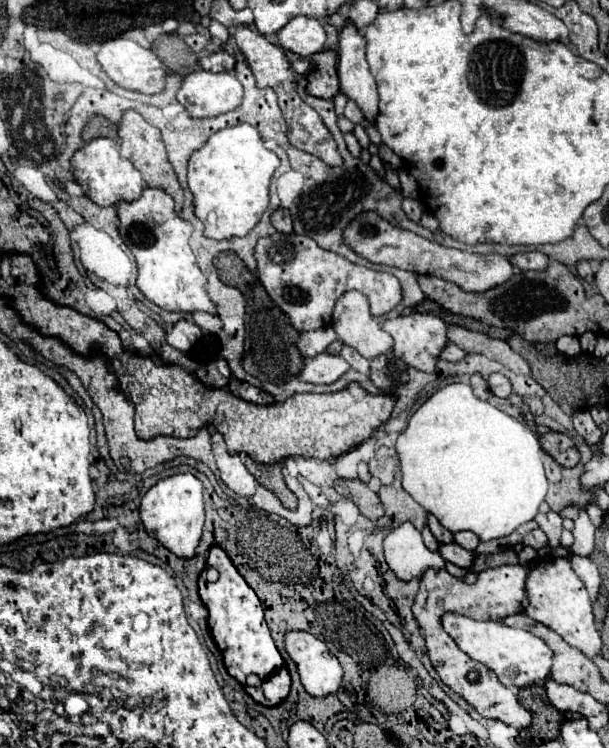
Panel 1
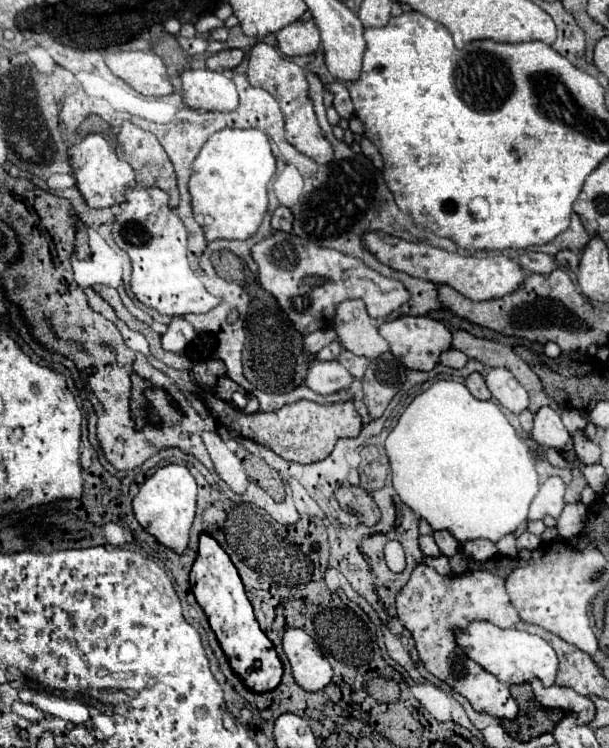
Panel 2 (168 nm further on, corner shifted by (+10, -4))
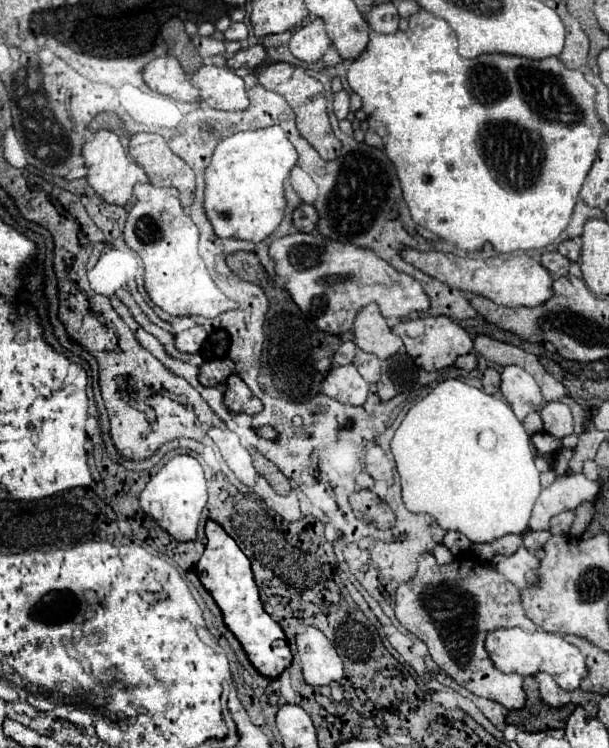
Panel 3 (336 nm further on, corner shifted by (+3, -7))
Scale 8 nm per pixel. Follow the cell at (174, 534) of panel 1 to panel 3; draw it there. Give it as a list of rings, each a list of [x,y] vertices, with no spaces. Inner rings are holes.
[[[175,456],[171,458],[145,486],[145,490],[139,496],[139,504],[149,514],[149,506],[153,502],[159,502],[163,506],[163,518],[159,526],[173,536],[177,542],[191,542],[195,540],[197,524],[203,506],[207,504],[207,488],[205,488],[205,476],[201,470],[201,464],[193,456]]]

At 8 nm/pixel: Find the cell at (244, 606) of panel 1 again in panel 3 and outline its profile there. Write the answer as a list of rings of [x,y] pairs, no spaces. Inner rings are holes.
[[[207,520],[205,532],[207,532],[207,546],[197,564],[199,580],[217,602],[223,614],[223,622],[235,634],[255,670],[275,680],[281,676],[285,668],[291,666],[291,650],[285,640],[285,634],[281,626],[275,620],[271,620],[271,616],[263,610],[263,604],[259,602],[259,590],[251,574],[251,564],[237,546],[237,542],[231,536],[227,536],[227,532],[213,520]]]

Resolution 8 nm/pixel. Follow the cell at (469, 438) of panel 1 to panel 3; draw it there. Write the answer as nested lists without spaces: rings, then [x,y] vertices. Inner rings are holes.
[[[443,380],[439,382],[423,400],[419,400],[409,412],[407,416],[403,418],[401,426],[397,428],[393,440],[391,440],[391,452],[395,456],[395,464],[397,464],[397,472],[401,476],[401,488],[403,488],[403,502],[407,506],[409,512],[427,512],[431,514],[437,524],[443,528],[443,530],[455,530],[455,532],[461,532],[465,534],[471,542],[491,542],[495,538],[501,538],[501,536],[507,536],[507,534],[523,534],[527,530],[527,522],[531,518],[531,510],[533,510],[533,504],[541,492],[541,484],[539,484],[539,470],[535,466],[535,456],[529,448],[529,436],[527,432],[523,430],[523,424],[515,418],[511,406],[501,400],[501,398],[495,398],[495,396],[489,396],[485,394],[483,390],[479,388],[473,388],[461,380]]]

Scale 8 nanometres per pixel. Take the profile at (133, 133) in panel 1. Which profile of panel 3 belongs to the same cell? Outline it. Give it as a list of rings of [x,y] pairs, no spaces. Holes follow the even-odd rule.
[[[133,134],[129,154],[145,170],[153,186],[175,186],[179,190],[181,206],[191,206],[195,192],[193,170],[175,156],[159,134]]]

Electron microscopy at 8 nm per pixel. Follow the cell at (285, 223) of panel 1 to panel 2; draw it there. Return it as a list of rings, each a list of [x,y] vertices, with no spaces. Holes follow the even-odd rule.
[[[278,207],[272,217],[272,227],[280,231],[292,231],[292,221],[294,221],[292,211],[288,207]]]

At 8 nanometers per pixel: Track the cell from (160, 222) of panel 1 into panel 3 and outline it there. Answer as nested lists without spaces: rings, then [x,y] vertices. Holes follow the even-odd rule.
[[[139,184],[133,188],[135,204],[129,210],[125,224],[125,244],[135,250],[145,264],[145,290],[153,304],[171,316],[207,316],[215,318],[221,312],[237,308],[211,280],[205,262],[197,252],[199,232],[193,220],[183,212],[179,204],[179,192],[169,188],[157,188],[151,184]]]

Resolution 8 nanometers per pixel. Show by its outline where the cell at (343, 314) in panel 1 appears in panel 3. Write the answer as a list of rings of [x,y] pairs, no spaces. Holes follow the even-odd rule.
[[[367,304],[355,316],[353,336],[359,350],[375,354],[379,360],[397,354],[403,346],[401,338],[395,336],[393,328],[403,320],[415,320],[409,316],[405,318],[383,318],[377,304]]]

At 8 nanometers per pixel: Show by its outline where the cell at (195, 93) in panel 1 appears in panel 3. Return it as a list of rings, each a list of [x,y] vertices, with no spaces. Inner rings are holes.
[[[201,66],[191,84],[199,88],[201,100],[217,110],[245,110],[249,98],[245,94],[243,80],[229,68],[219,66]]]

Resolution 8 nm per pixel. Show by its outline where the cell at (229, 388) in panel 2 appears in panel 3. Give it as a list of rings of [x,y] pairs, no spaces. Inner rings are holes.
[[[229,376],[225,386],[227,388],[225,388],[223,402],[229,410],[243,412],[243,414],[249,414],[249,416],[261,412],[261,408],[263,408],[261,400],[253,396],[253,392],[245,386],[245,382],[239,376]]]

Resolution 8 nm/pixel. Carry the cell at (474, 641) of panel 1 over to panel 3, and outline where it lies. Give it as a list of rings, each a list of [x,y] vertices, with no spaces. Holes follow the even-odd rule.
[[[497,628],[487,634],[485,650],[493,662],[493,666],[505,674],[521,674],[521,676],[535,676],[539,672],[547,672],[563,690],[579,688],[581,678],[587,674],[583,654],[567,644],[563,636],[549,634],[543,630],[525,632],[521,628]]]

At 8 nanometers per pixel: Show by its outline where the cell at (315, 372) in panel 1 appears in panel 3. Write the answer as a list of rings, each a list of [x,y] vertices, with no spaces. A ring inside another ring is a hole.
[[[353,364],[333,366],[327,372],[325,380],[321,382],[321,392],[343,404],[361,406],[367,398],[369,384],[361,378],[361,374],[357,372],[357,368]]]

